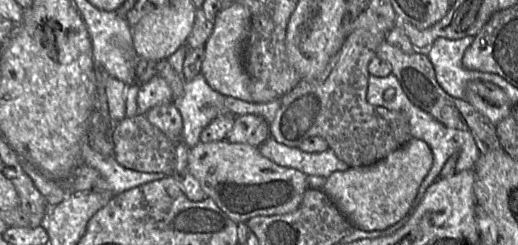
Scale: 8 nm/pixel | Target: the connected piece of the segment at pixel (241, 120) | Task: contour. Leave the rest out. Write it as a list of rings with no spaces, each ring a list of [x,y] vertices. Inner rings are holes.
[[[245,114],[235,115],[233,126],[225,140],[230,143],[243,143],[258,147],[269,136],[269,124],[262,117]]]

